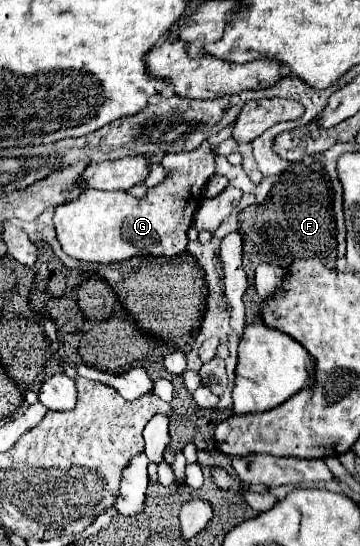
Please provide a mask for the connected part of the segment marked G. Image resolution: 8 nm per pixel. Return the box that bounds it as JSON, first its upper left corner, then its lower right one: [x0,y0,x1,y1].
[55,141,215,263]

